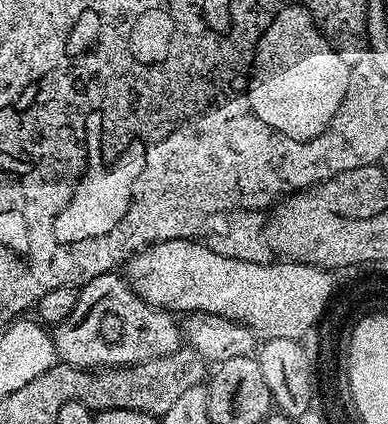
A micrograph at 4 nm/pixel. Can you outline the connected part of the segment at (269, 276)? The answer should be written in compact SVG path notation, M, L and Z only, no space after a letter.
M194 239L161 241L155 245L148 245L134 254L124 266L124 276L133 293L153 305L155 309L173 311L178 315L215 313L246 325L253 329L255 334L266 339L305 338L305 333L319 324L318 314L326 311L331 304L329 301L334 293L335 274L327 271L323 266L317 269L302 269L300 261L283 260L278 264L282 265L277 263L261 265L240 259L228 259L224 255L216 255L216 251Z

